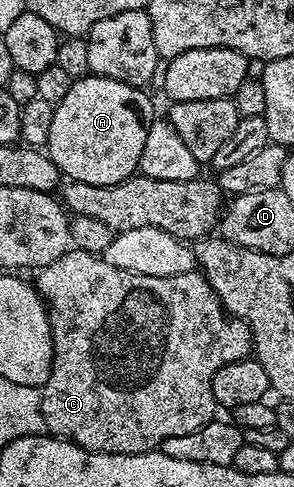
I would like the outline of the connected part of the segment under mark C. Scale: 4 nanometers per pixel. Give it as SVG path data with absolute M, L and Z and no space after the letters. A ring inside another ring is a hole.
M74 248L36 273L39 275L33 278L33 285L39 291L40 298L45 300L53 340L53 364L49 380L41 388L41 412L46 433L75 442L94 454L146 454L149 450L162 447L164 438L185 436L185 432L197 432L197 428L212 422L217 413L213 396L213 376L217 376L217 368L225 368L225 364L233 364L233 360L248 357L252 353L253 343L247 323L224 310L202 273L194 273L184 272L168 278L135 274L113 267L103 256Z

